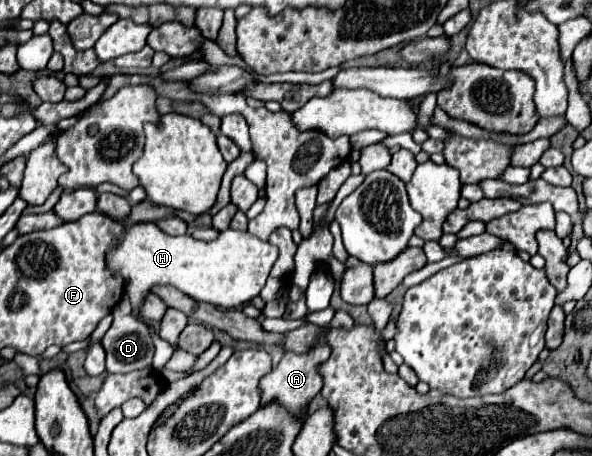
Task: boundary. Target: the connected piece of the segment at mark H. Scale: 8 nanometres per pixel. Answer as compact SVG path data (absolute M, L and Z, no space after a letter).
M136 223L126 229L120 245L110 251L108 267L124 277L134 315L138 315L142 299L154 285L174 285L188 297L222 309L246 305L262 291L276 257L278 249L272 243L246 231L226 229L212 241L198 241L190 235L166 235L156 223Z

